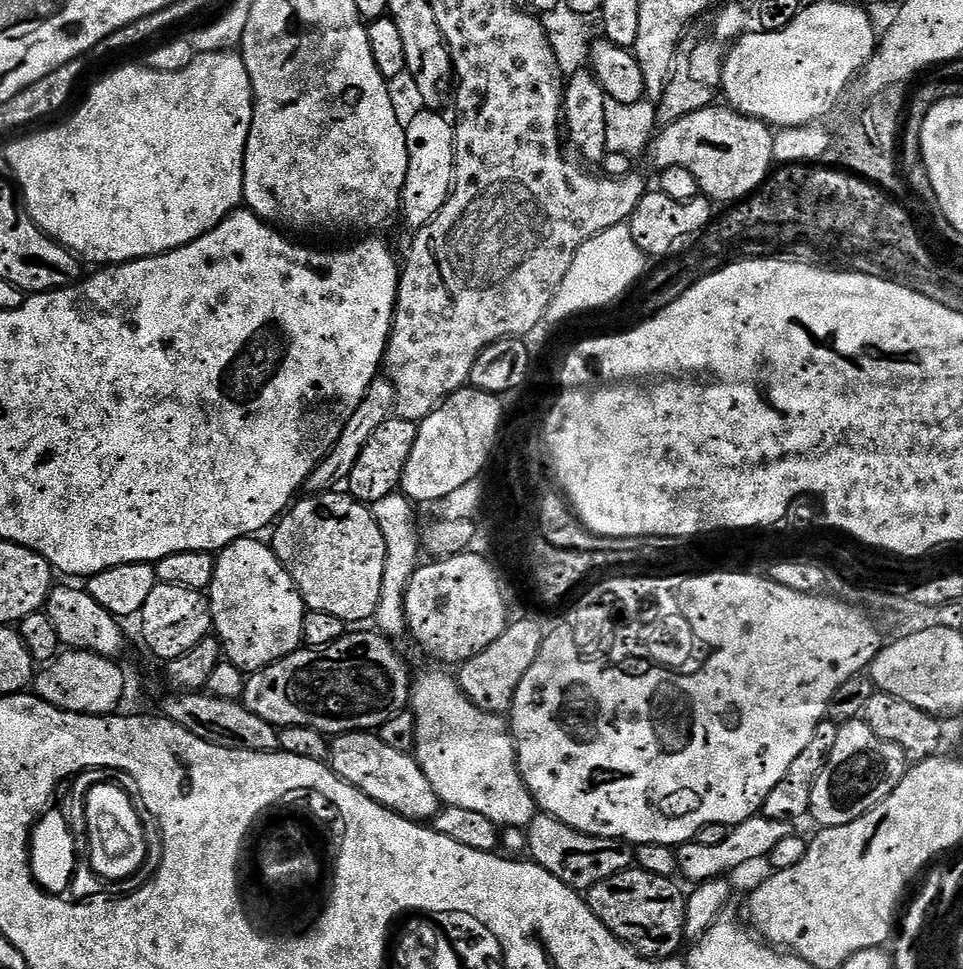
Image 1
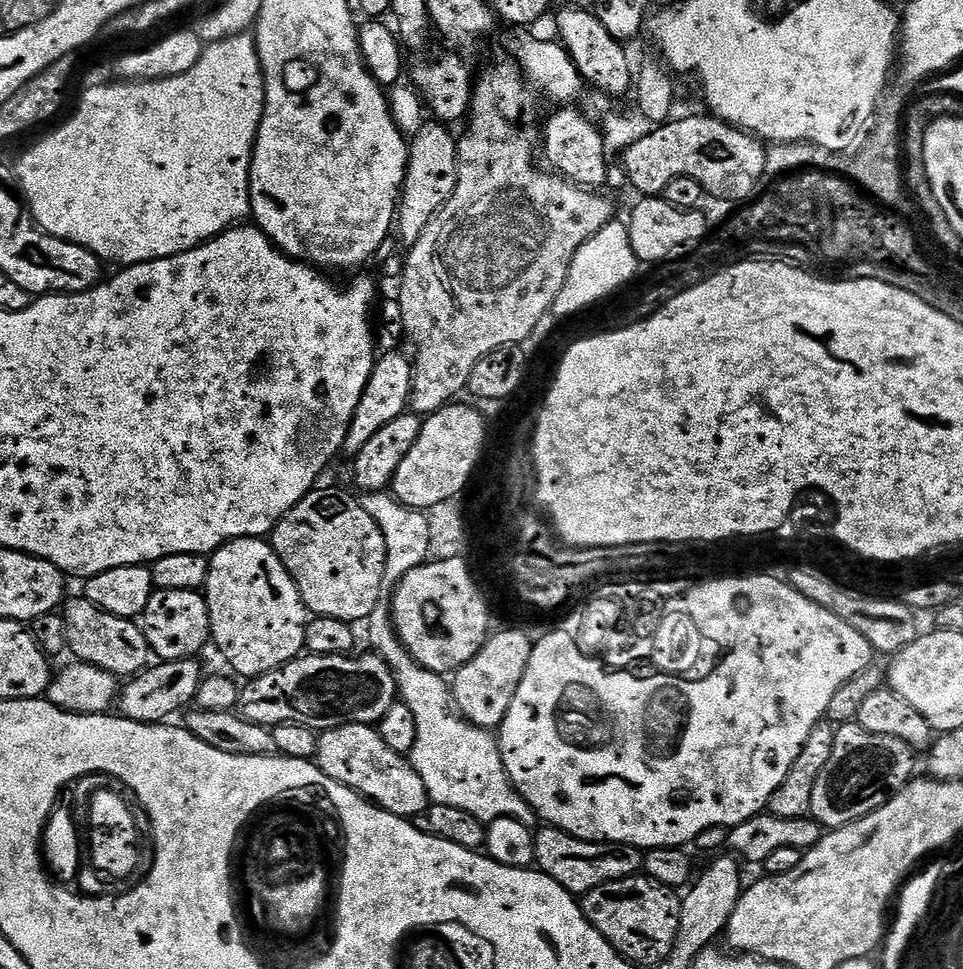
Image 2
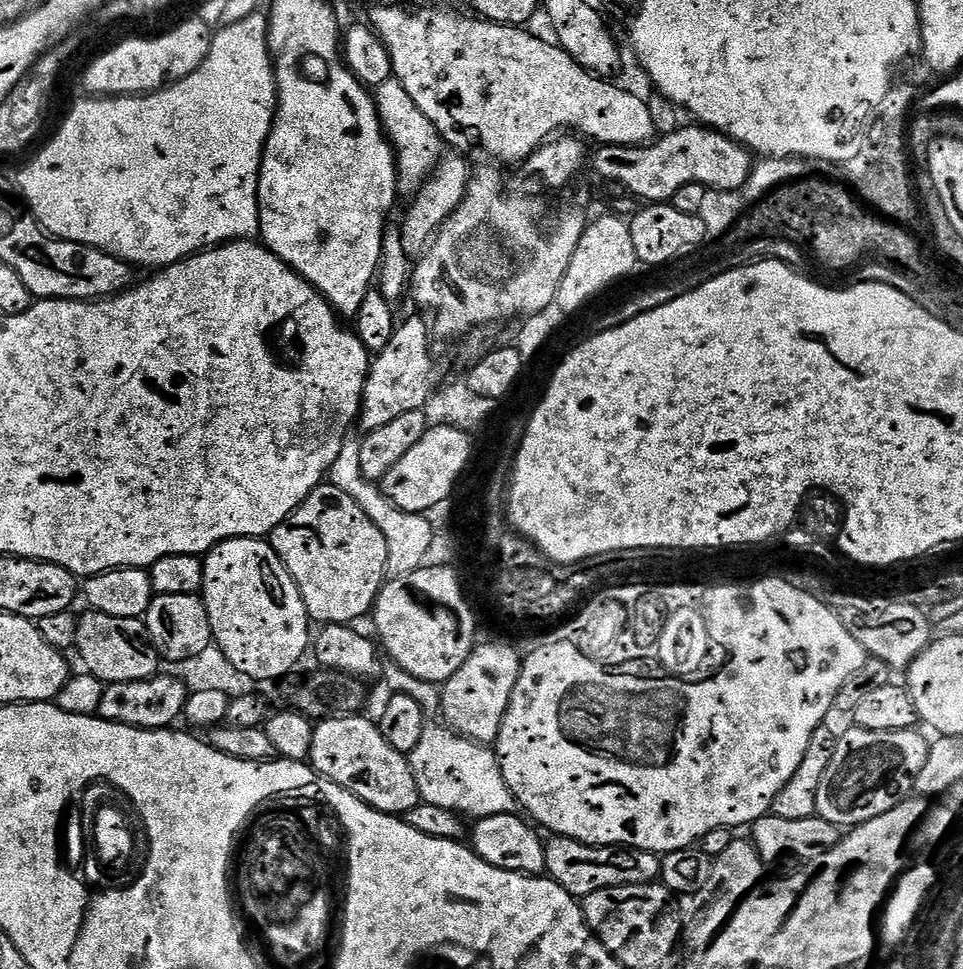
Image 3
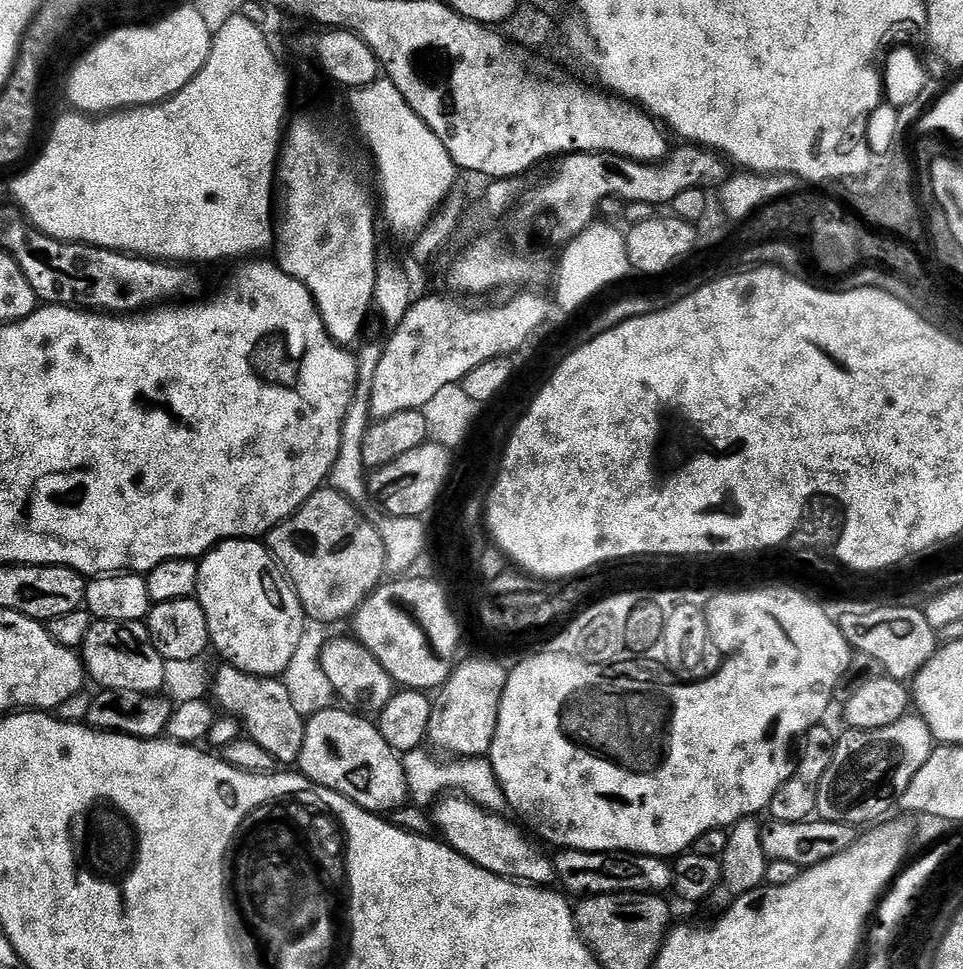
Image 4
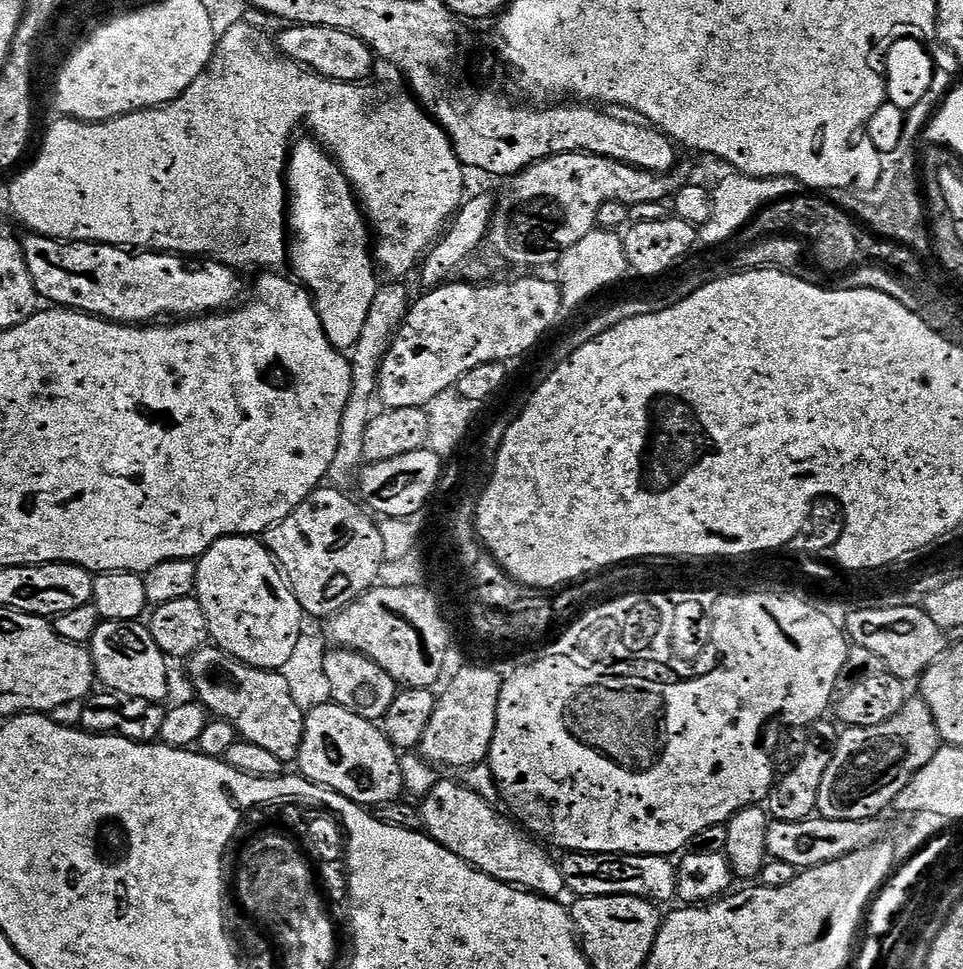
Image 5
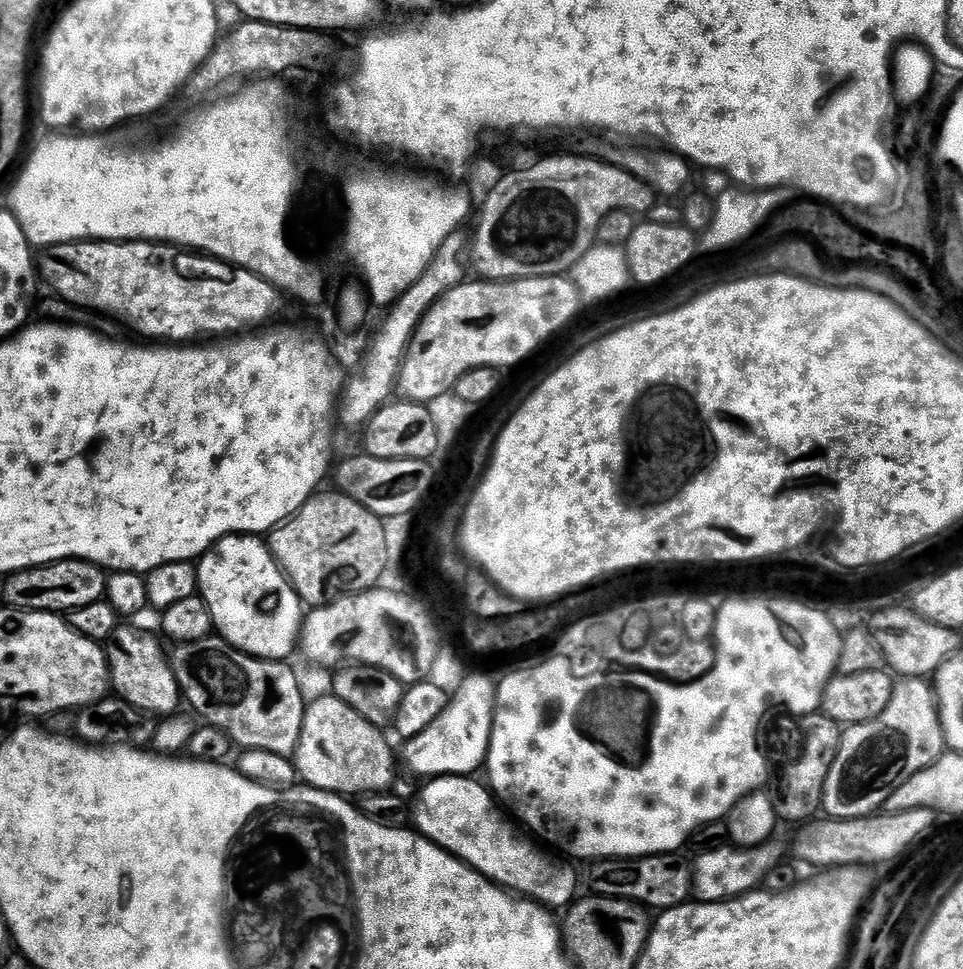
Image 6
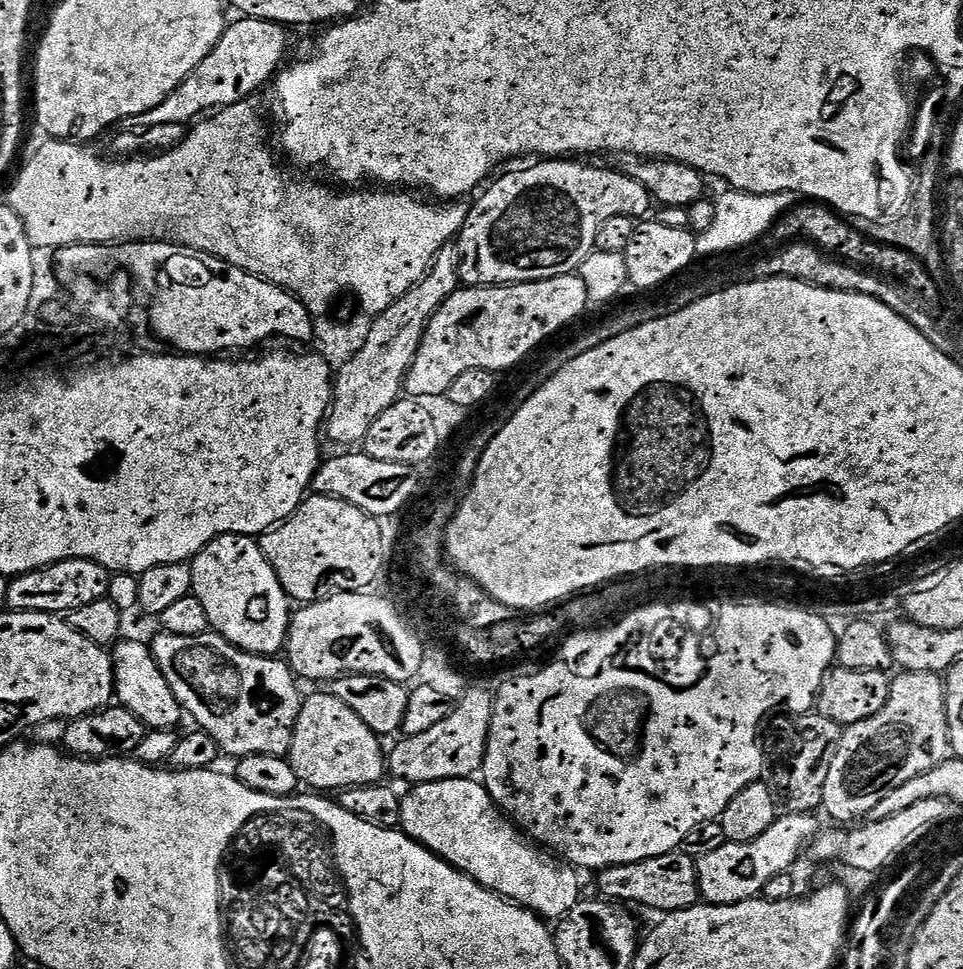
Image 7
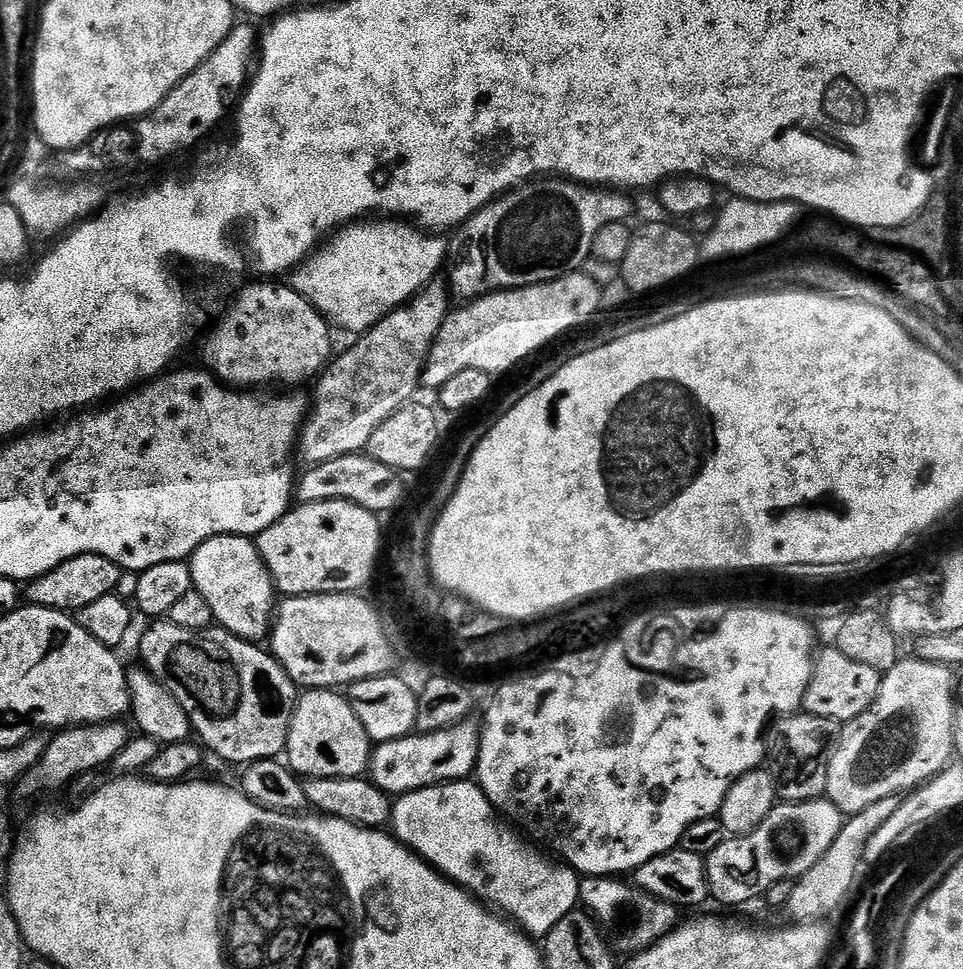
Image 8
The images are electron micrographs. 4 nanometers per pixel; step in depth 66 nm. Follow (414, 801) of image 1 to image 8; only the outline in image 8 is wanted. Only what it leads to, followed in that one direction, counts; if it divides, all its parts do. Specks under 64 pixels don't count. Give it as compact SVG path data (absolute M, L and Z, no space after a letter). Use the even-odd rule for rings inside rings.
M308 690L297 699L286 749L286 763L297 776L339 780L363 777L369 771L373 751L373 741L358 722L358 714L339 691Z

